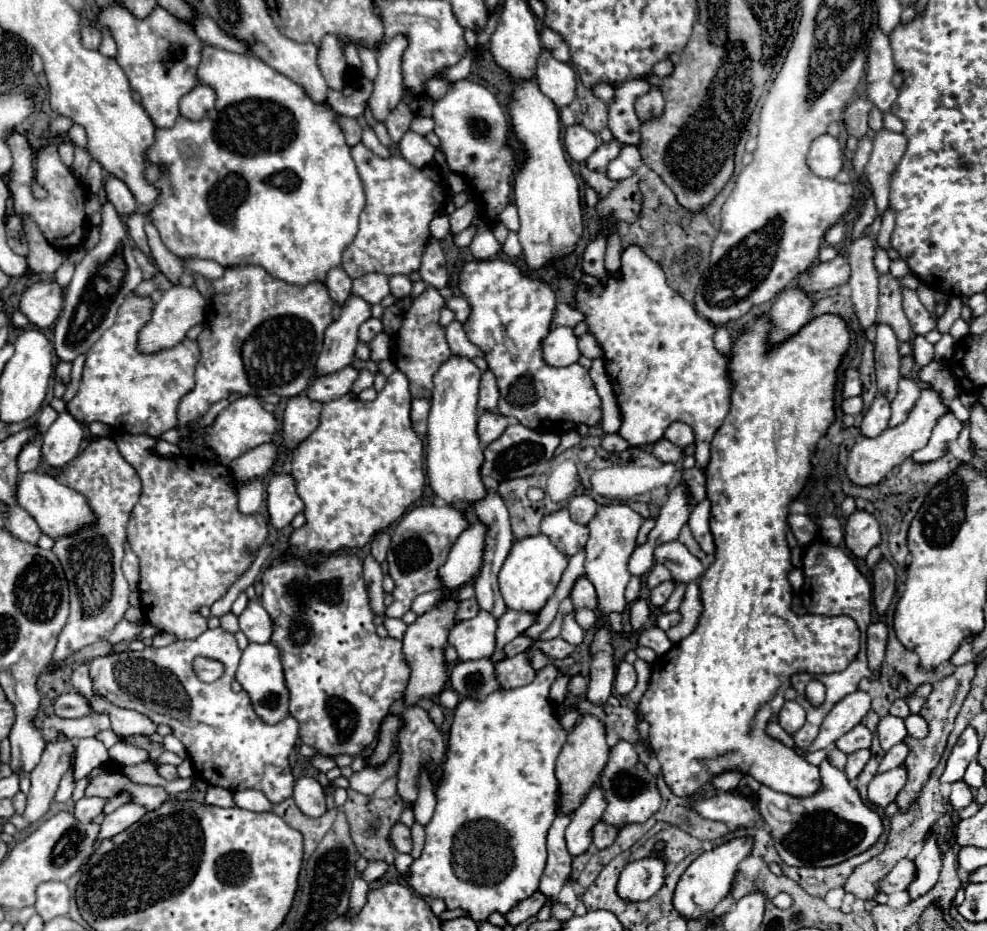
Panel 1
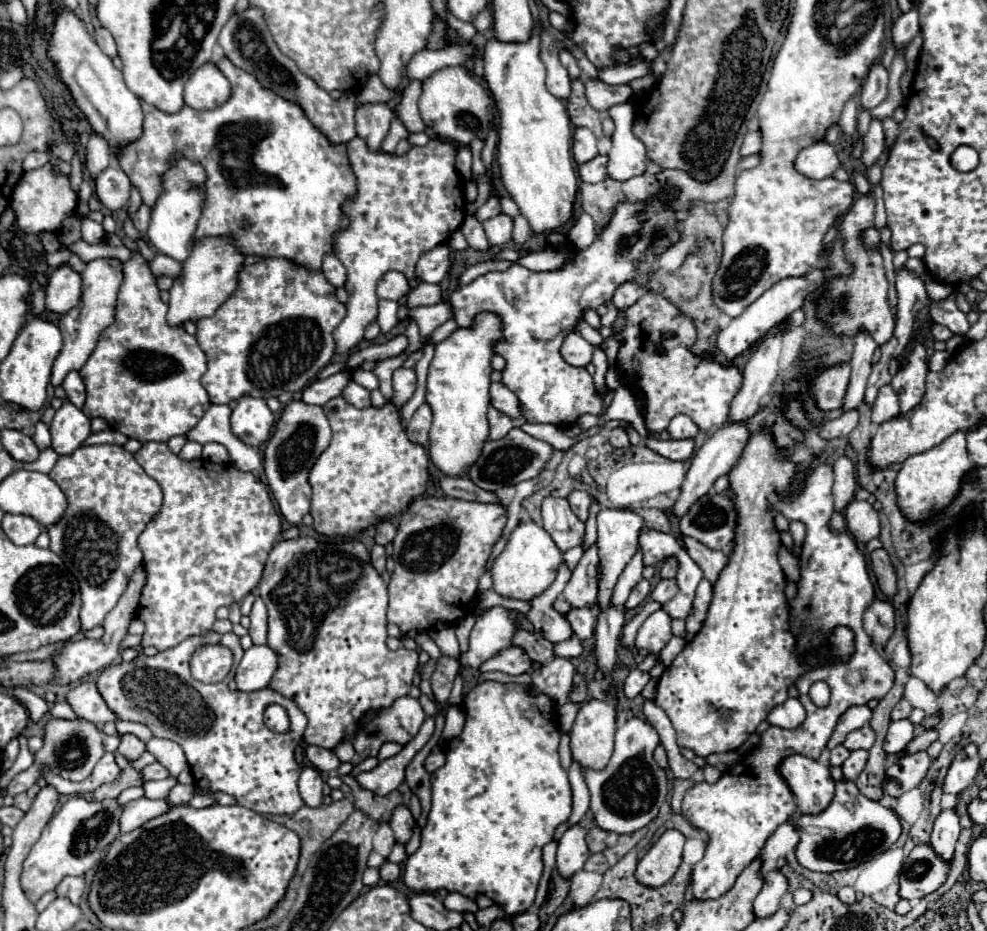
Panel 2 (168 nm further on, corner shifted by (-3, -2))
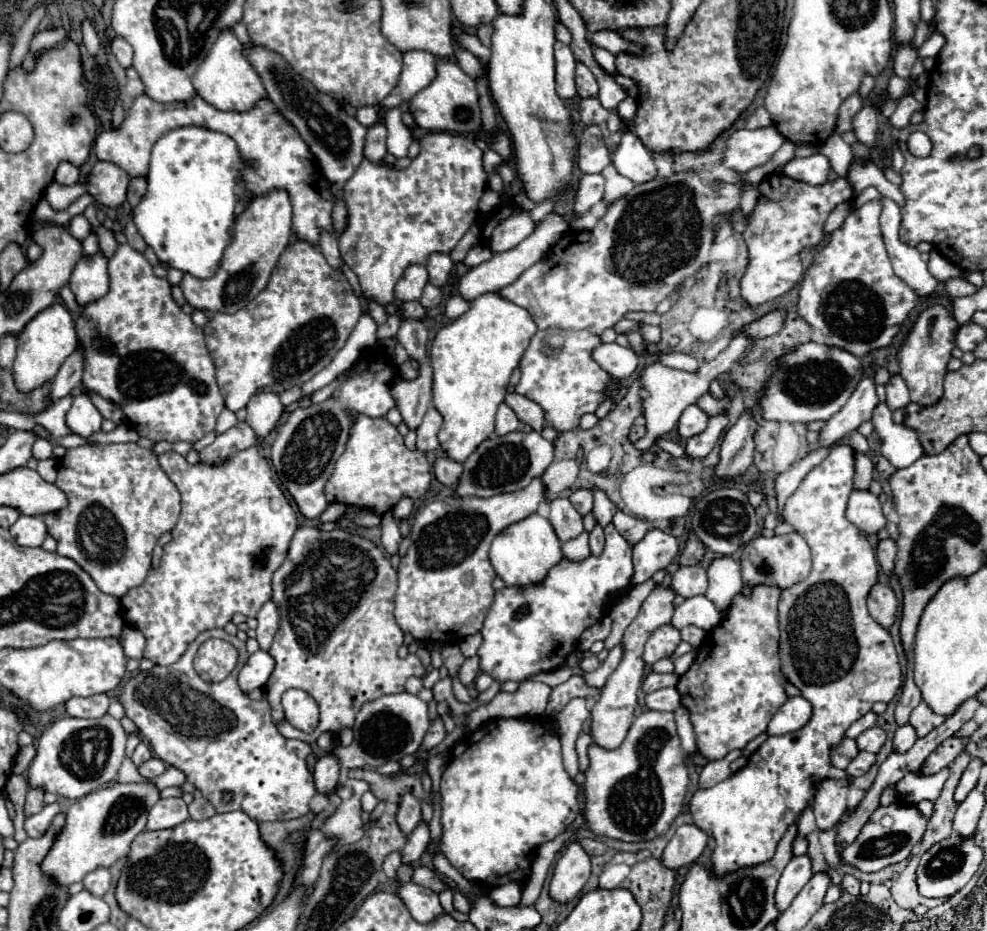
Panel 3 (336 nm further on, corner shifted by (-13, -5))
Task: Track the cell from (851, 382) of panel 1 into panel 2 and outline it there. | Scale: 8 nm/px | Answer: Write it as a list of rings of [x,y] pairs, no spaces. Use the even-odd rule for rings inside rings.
[[[836,364],[836,366],[828,366],[824,372],[816,374],[808,388],[810,388],[810,396],[814,398],[816,406],[822,412],[834,410],[842,406],[842,398],[844,392],[848,388],[848,380],[850,380],[850,366],[848,364]]]

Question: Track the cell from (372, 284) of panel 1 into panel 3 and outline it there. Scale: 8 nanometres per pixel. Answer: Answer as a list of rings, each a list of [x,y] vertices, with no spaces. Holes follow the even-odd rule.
[[[410,265],[400,281],[394,287],[394,295],[398,301],[418,301],[422,297],[422,289],[428,283],[428,273],[424,265]]]

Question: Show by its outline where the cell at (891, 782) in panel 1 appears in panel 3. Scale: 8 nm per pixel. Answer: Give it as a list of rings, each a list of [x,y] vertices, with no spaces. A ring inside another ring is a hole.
[[[950,737],[948,741],[940,743],[938,749],[928,755],[928,761],[924,761],[924,765],[918,773],[920,775],[932,775],[932,773],[938,773],[940,769],[948,767],[956,759],[956,755],[964,749],[966,743],[968,743],[968,739],[958,739],[958,737]]]

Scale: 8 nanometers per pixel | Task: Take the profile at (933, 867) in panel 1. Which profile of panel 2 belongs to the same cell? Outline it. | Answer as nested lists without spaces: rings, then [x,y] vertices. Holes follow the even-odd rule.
[[[956,808],[942,810],[934,822],[934,832],[932,832],[932,840],[930,840],[930,844],[938,856],[942,856],[944,860],[952,858],[960,830],[962,830],[960,816],[958,816]]]

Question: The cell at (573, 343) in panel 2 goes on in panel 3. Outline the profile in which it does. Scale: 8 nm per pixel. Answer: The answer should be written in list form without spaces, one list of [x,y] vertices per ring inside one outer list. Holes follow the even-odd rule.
[[[602,343],[592,351],[592,359],[610,375],[618,379],[630,377],[638,365],[640,359],[630,347],[622,347],[618,343]]]

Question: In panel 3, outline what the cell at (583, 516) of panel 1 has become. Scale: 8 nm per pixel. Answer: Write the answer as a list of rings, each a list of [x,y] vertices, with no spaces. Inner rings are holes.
[[[576,489],[570,495],[570,501],[580,515],[586,515],[592,511],[592,491],[588,491],[588,489]]]

